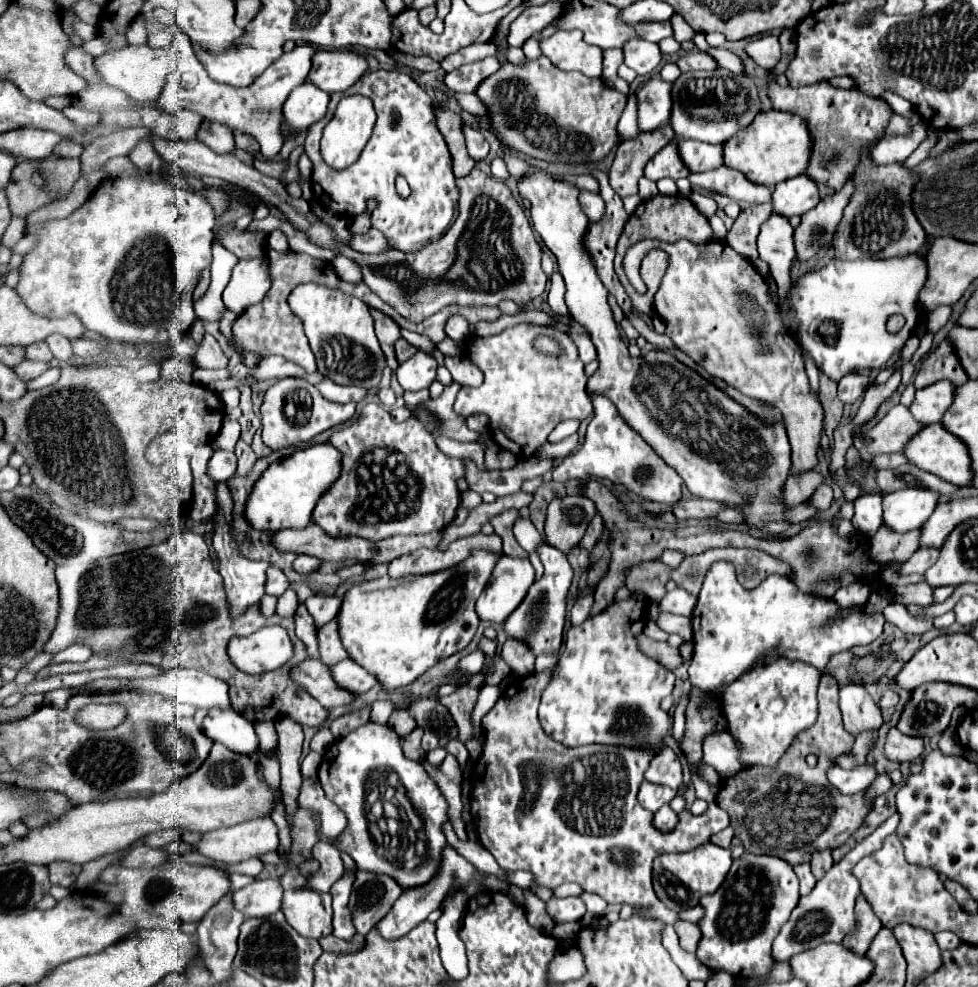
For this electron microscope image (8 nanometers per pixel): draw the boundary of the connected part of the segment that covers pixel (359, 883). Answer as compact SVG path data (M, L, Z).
M359 870L349 900L357 932L367 934L369 930L373 930L375 924L391 910L401 892L403 888L393 878Z

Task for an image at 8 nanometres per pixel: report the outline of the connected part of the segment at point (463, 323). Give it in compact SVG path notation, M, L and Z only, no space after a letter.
M451 316L445 324L445 334L455 342L465 342L471 336L471 326L463 316Z

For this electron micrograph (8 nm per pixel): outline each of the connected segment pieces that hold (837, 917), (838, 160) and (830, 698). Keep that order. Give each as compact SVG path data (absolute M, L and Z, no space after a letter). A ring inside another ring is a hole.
M893 814L887 818L873 834L869 834L865 840L861 840L849 854L845 854L839 862L831 866L829 872L825 872L823 880L817 882L811 894L801 896L797 908L793 910L789 922L781 928L779 936L773 942L773 958L777 962L789 960L791 956L811 950L823 942L841 942L847 934L855 930L855 900L859 896L859 882L853 876L853 866L861 860L861 856L869 856L877 848L881 848L881 842L885 836L893 834L899 826L899 814Z
M789 28L783 29L779 36L783 58L770 72L772 78L769 82L769 98L771 98L775 110L787 110L787 112L799 114L809 124L811 138L813 138L813 154L811 154L811 162L807 168L807 176L811 180L815 180L817 184L823 184L831 190L839 190L839 188L843 188L843 184L849 180L853 168L857 166L859 150L869 146L871 140L877 140L883 134L893 110L881 98L875 100L857 88L841 90L841 88L831 86L827 80L823 80L819 84L809 84L803 88L789 88L789 86L781 88L772 72L784 72L788 68L795 57L797 48L795 39L795 30Z
M821 676L819 682L819 718L817 722L799 732L793 740L793 744L787 748L787 752L783 754L783 758L779 760L779 764L767 774L767 770L763 772L753 772L749 774L751 768L743 770L743 774L737 774L729 780L721 780L721 790L717 794L717 804L727 810L727 814L731 816L731 828L735 830L735 836L743 842L747 852L755 852L755 854L769 854L769 856L777 856L787 860L789 864L803 864L811 860L811 854L817 850L827 850L827 848L837 848L841 844L847 842L847 838L861 826L861 822L865 820L865 816L871 810L871 802L865 802L863 794L853 794L853 796L843 796L837 788L833 788L827 780L827 770L831 766L835 766L835 758L843 752L849 752L853 748L855 738L843 728L841 722L841 710L839 710L839 698L837 698L837 680L833 676ZM809 754L817 754L819 762L817 766L809 766L807 764L807 756ZM743 790L753 790L753 794L743 802L733 802L733 796L743 792Z

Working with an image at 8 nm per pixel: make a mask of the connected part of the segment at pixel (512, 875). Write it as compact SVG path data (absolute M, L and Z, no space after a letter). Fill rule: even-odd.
M507 872L507 878L511 884L521 888L531 888L535 884L535 876L531 876L531 872Z

